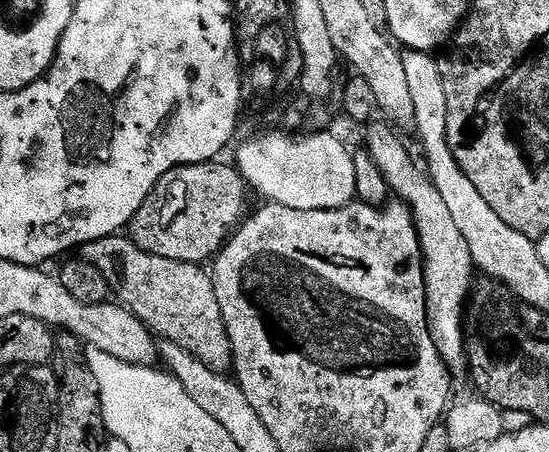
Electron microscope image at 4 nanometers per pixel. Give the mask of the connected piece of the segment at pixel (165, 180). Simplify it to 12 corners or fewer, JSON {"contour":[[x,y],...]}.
{"contour":[[221,161],[176,167],[134,213],[138,249],[215,260],[249,188]]}

